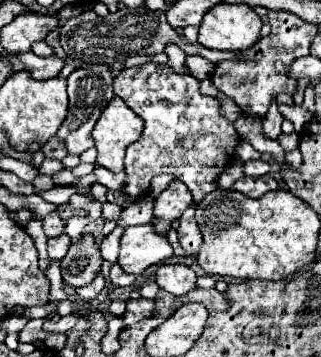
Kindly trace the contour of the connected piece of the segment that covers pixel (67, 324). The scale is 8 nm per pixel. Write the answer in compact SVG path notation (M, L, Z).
M68 314L68 316L60 318L58 322L44 320L44 330L48 330L48 332L68 332L76 326L78 320L80 320L80 314Z

